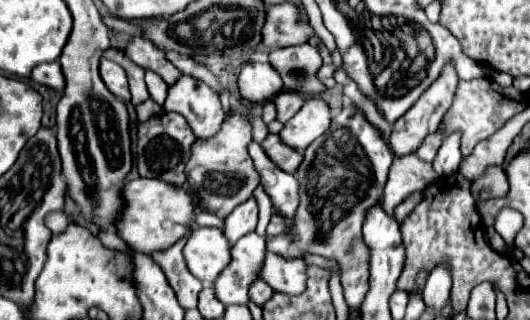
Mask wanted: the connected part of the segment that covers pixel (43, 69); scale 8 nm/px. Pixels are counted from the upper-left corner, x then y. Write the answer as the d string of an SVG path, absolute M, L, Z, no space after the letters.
M56 61L38 65L32 71L32 81L40 83L40 85L46 85L46 87L52 87L56 91L64 89L64 75L62 75L62 69L60 69L60 65Z

